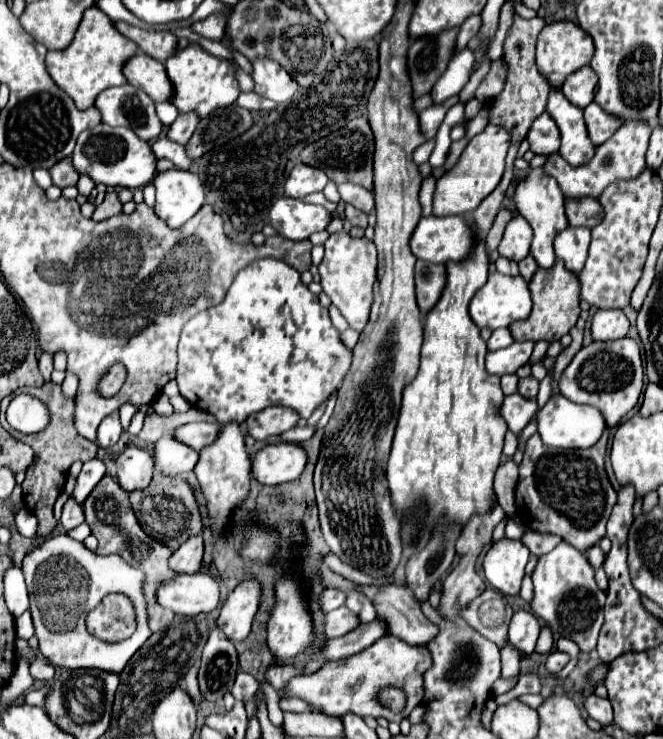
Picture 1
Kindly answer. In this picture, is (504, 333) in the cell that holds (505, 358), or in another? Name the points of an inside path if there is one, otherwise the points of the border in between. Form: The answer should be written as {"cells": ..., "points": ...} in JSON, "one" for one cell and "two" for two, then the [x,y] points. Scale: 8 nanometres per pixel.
{"cells":"two","points":[[489,352],[505,349],[506,347],[512,345],[513,342],[515,342]]}

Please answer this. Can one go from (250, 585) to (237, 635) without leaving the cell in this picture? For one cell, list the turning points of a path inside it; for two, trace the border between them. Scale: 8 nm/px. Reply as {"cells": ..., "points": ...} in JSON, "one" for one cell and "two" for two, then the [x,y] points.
{"cells":"one","points":[[236,615]]}

